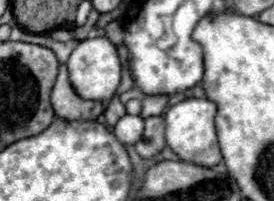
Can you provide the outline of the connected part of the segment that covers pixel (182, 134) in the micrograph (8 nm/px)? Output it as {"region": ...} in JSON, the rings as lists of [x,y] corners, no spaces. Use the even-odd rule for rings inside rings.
{"region":[[[184,99],[176,105],[172,105],[164,119],[166,119],[166,143],[168,147],[182,159],[194,165],[204,165],[212,167],[222,161],[222,151],[218,143],[218,133],[216,133],[216,123],[214,117],[218,113],[218,107],[210,99]]]}

